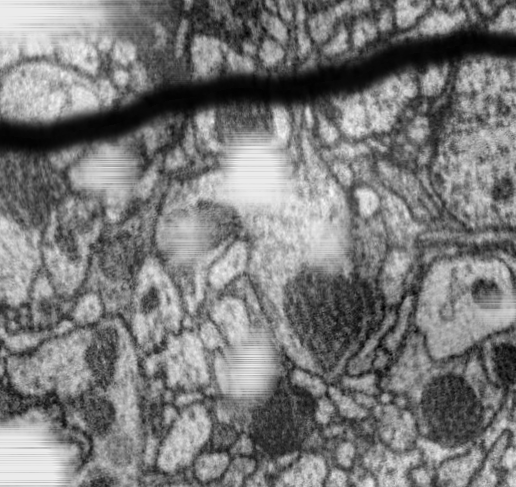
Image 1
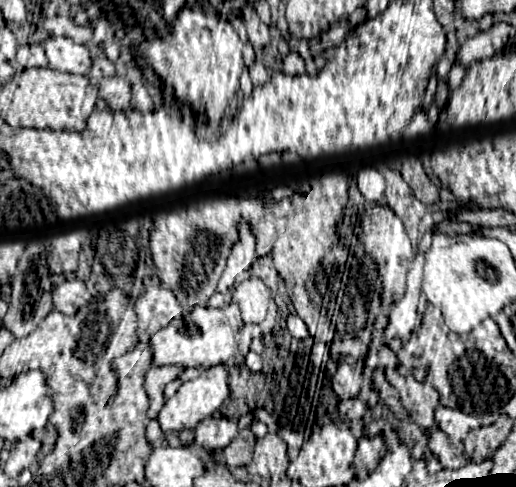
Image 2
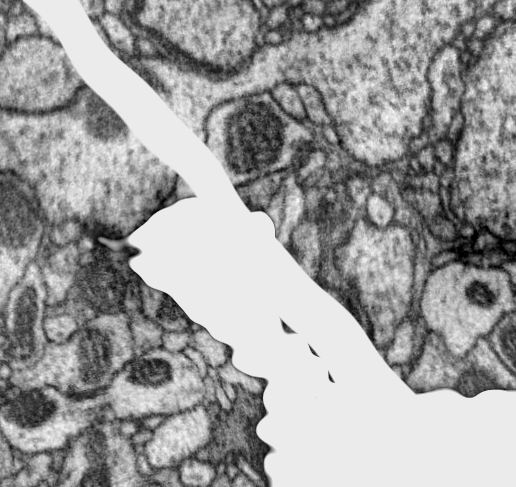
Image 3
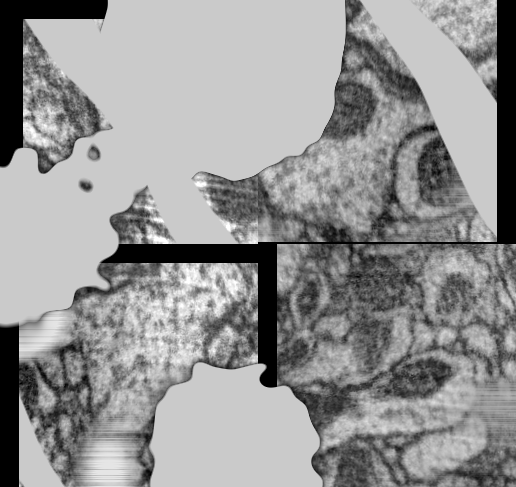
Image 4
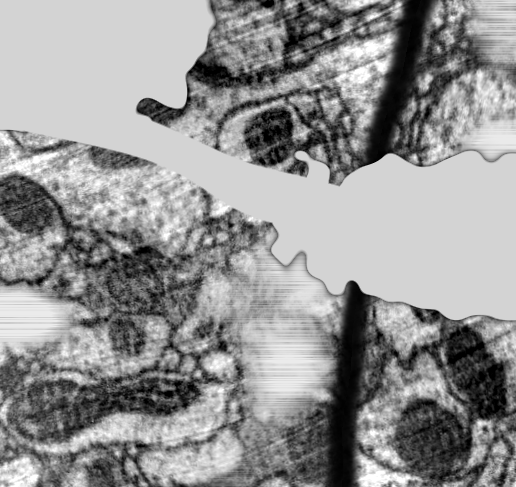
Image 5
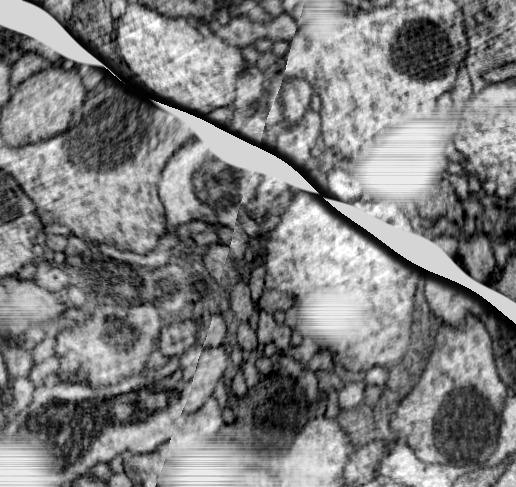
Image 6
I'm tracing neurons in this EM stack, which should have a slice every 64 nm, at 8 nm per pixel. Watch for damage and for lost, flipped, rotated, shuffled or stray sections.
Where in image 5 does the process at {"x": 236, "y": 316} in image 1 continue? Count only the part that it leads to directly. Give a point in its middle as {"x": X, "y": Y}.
{"x": 220, "y": 367}

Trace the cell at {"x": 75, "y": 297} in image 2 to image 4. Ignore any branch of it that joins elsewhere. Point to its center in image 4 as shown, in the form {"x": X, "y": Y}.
{"x": 336, "y": 327}

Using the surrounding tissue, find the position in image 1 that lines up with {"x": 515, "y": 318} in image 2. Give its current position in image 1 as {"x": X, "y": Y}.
{"x": 498, "y": 341}

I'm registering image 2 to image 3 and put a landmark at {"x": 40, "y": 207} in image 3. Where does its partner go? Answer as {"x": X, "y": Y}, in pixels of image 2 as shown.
{"x": 53, "y": 209}

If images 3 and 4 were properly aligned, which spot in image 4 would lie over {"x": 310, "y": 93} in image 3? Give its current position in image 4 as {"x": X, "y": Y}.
{"x": 76, "y": 360}

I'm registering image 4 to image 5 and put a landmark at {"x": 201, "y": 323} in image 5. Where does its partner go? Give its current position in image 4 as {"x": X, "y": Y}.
{"x": 443, "y": 297}

